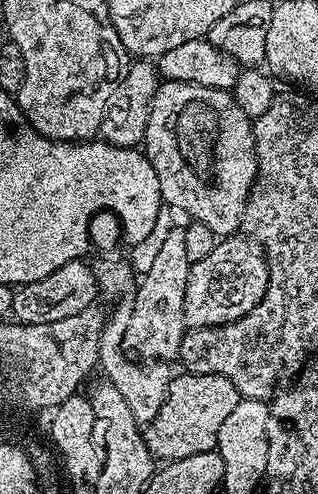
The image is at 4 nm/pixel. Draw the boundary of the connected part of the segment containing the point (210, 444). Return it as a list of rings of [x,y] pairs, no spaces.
[[[177,373],[168,386],[168,395],[159,416],[143,431],[144,443],[153,459],[165,463],[177,462],[186,456],[198,456],[198,452],[215,450],[218,428],[222,428],[226,416],[238,408],[240,400],[240,393],[226,376]]]

